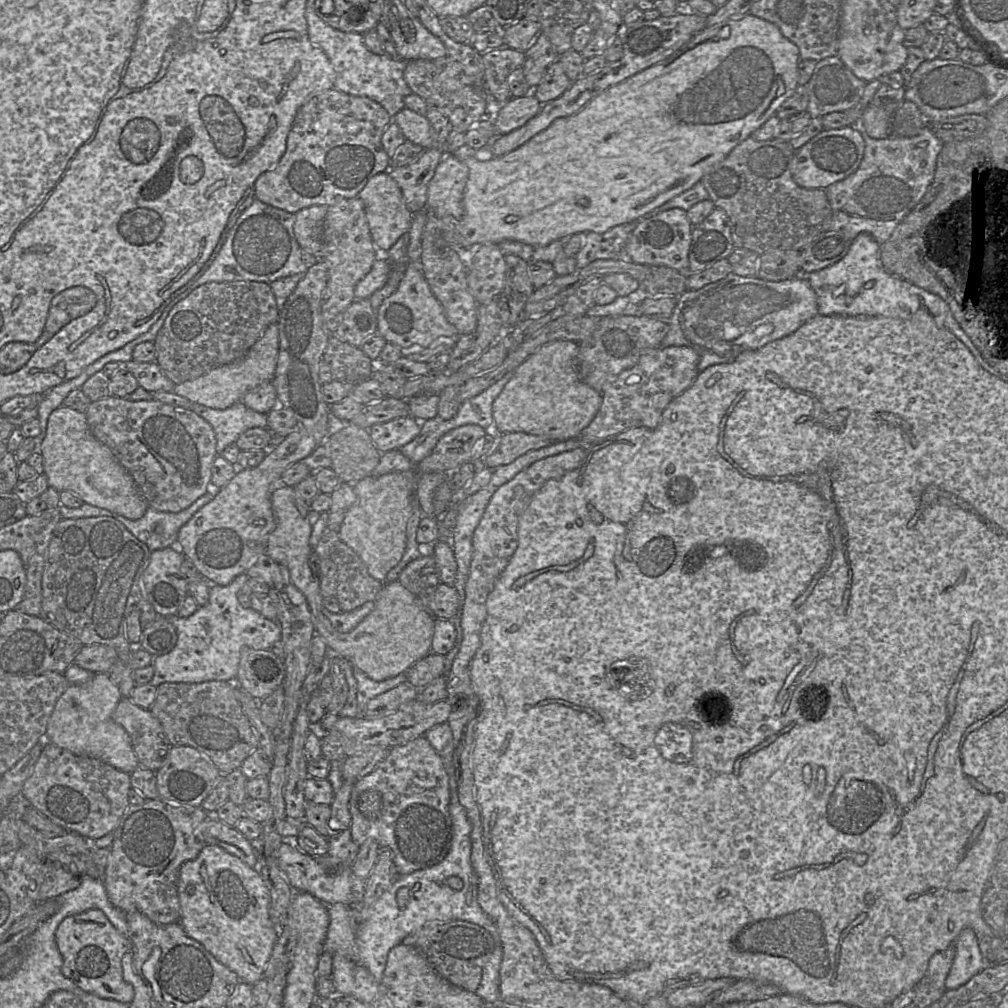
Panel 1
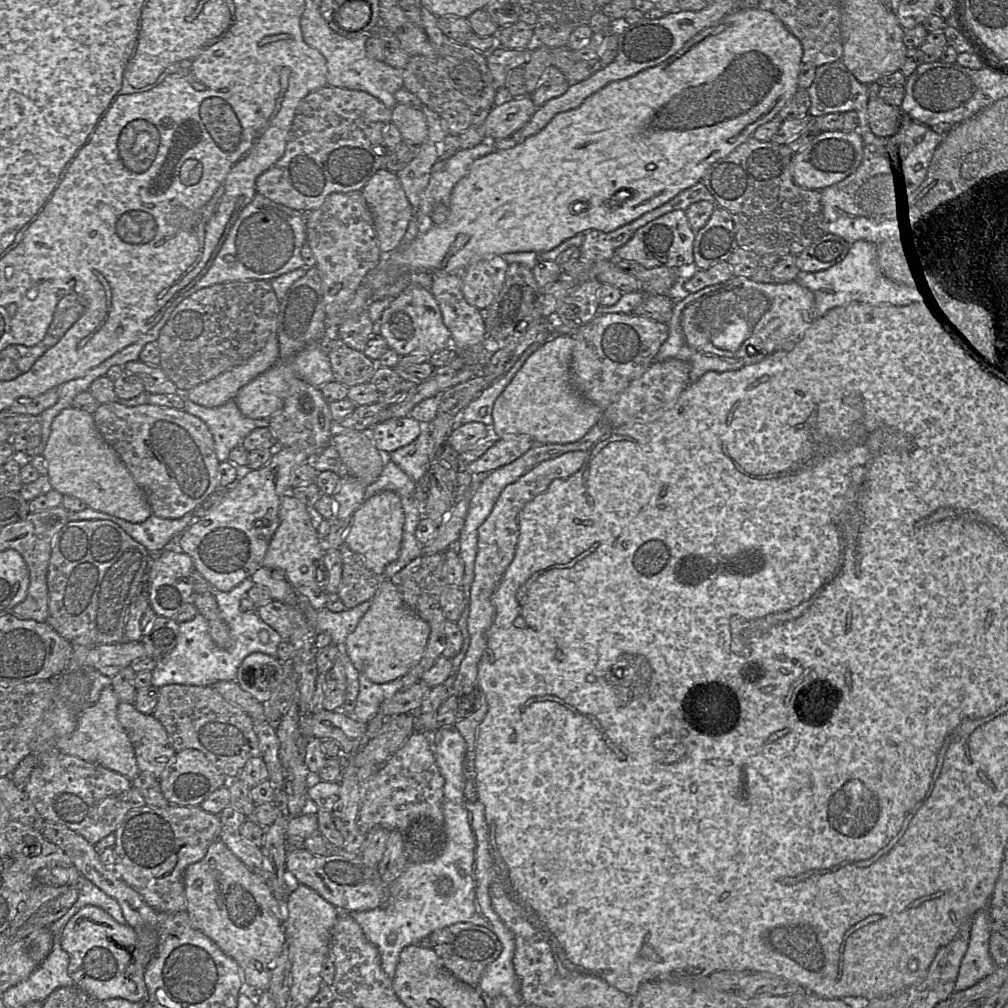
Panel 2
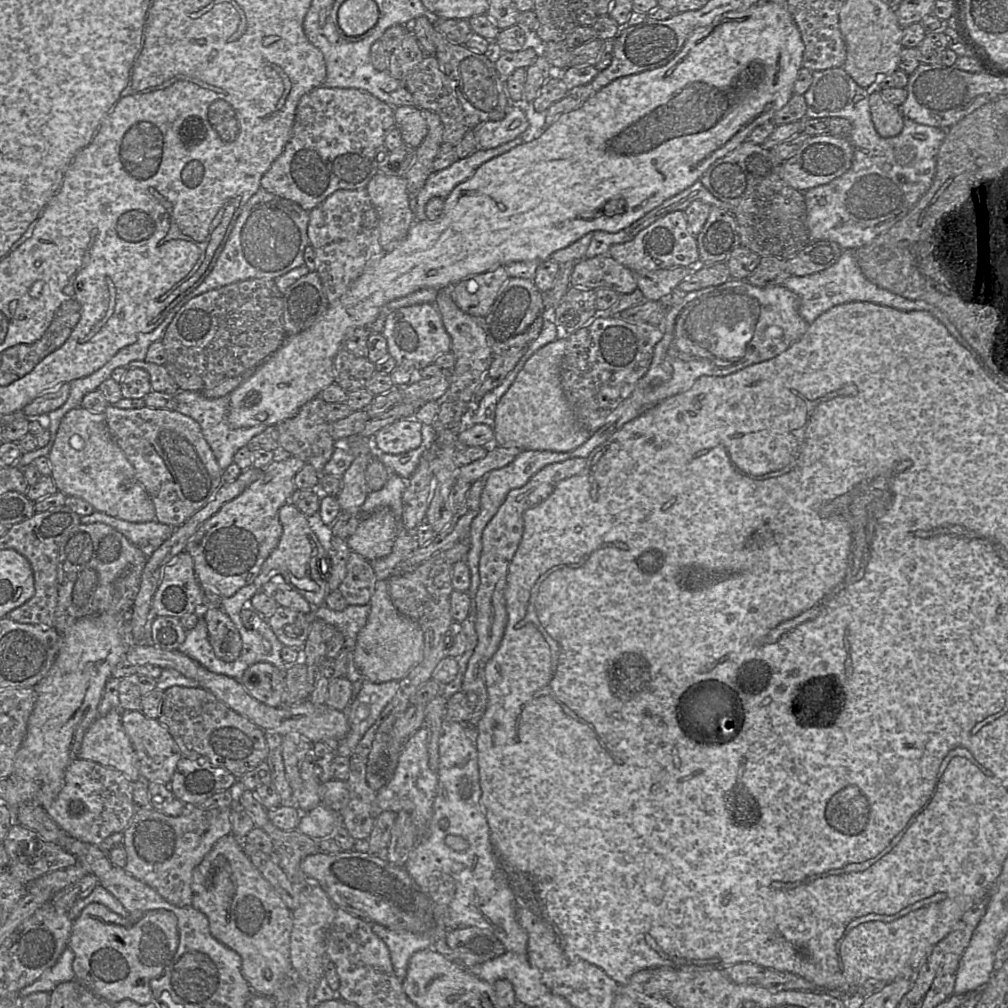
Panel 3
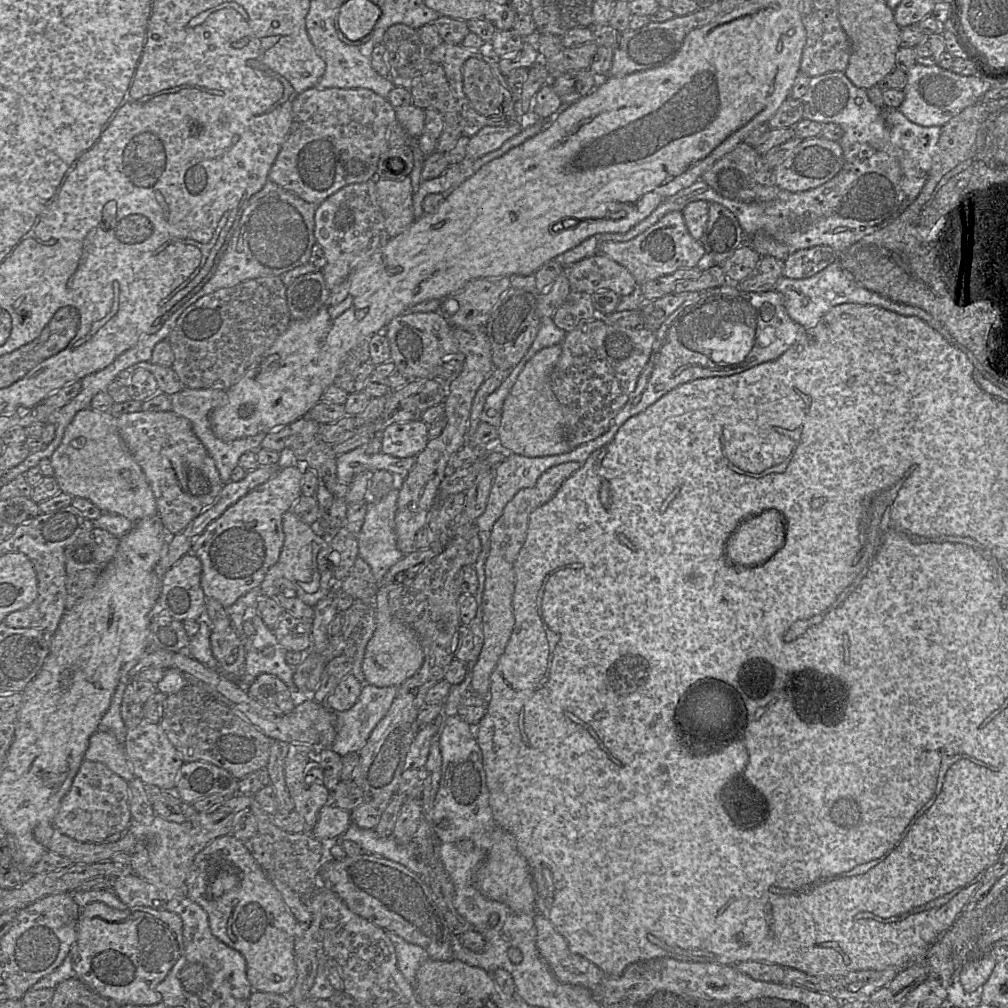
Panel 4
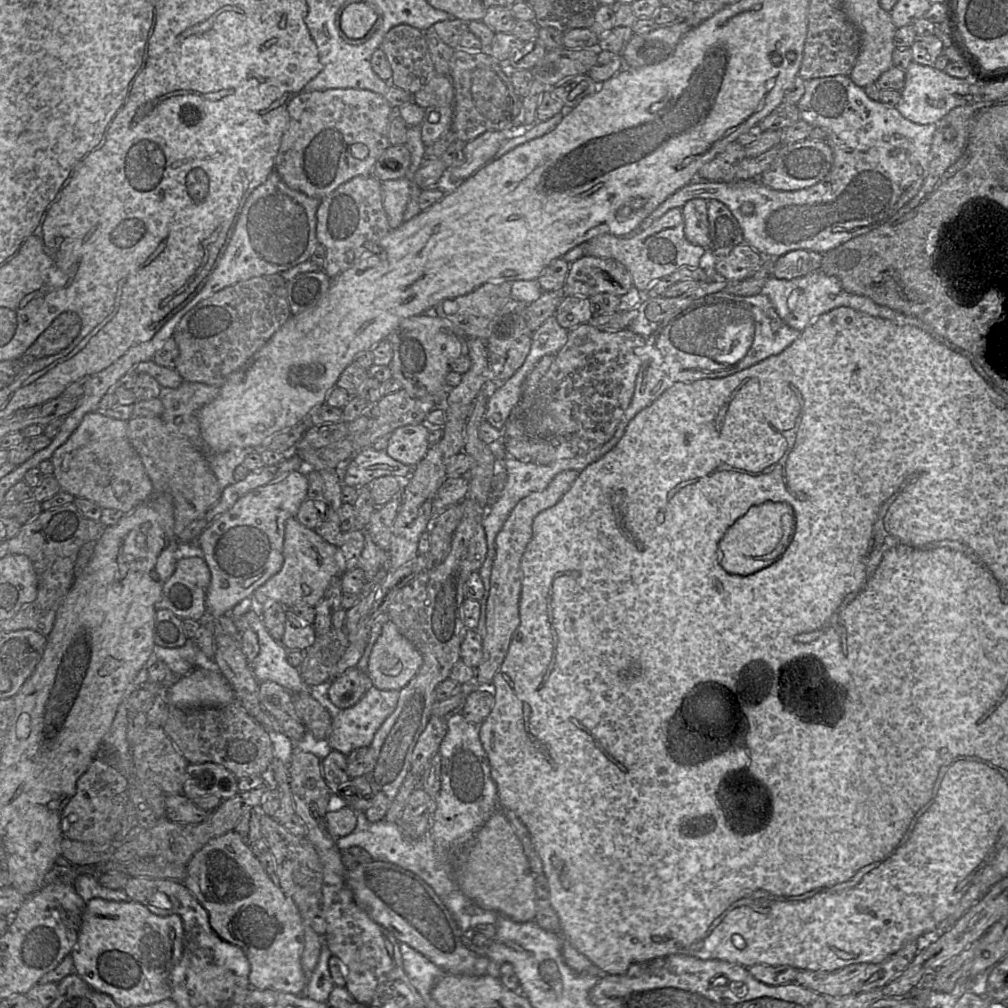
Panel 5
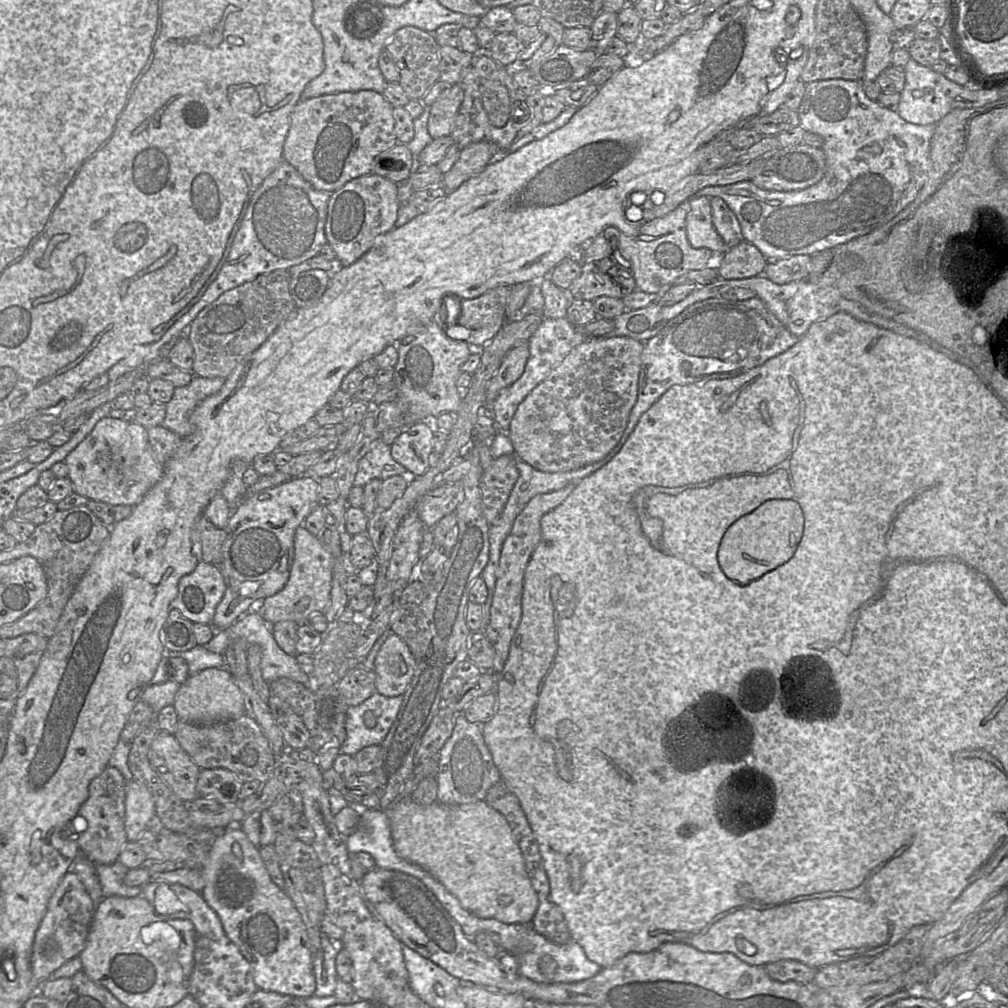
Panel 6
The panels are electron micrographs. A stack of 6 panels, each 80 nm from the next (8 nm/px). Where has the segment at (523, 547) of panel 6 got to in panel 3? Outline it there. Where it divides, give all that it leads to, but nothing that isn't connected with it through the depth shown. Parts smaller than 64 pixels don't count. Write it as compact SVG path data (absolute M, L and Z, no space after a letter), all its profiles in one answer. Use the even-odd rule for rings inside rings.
M576 457L545 466L534 474L524 486L515 488L507 494L504 502L482 532L482 551L479 560L480 584L476 592L476 599L471 601L469 614L461 623L462 630L467 636L466 650L474 651L468 661L461 686L461 691L474 692L478 699L473 717L468 722L470 727L477 725L488 703L485 667L499 648L507 625L508 616L505 600L507 575L509 564L522 539L523 514L529 508L547 499L560 481L580 473L585 465L585 458Z

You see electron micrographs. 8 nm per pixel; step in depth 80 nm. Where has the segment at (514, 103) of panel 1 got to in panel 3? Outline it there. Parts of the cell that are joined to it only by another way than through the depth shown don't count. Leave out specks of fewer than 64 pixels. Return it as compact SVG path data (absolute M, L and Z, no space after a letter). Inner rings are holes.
M510 104L505 117L499 121L487 121L475 127L477 150L492 149L520 137L529 127L526 111L521 104Z

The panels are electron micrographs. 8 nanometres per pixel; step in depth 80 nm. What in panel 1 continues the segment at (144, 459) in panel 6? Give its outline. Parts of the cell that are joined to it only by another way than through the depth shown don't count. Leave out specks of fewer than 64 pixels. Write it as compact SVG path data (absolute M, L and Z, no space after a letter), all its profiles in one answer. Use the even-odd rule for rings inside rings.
M60 406L48 419L46 436L38 451L44 460L44 474L50 487L70 491L84 503L107 509L130 520L138 520L149 505L131 474L121 465L112 450L91 432L85 413Z

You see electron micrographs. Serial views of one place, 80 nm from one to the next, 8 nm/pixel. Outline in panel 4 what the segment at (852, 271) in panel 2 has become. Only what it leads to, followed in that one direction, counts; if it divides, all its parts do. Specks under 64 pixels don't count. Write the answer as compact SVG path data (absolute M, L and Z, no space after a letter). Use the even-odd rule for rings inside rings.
M839 260L807 278L793 279L781 276L774 290L782 295L788 316L806 329L814 326L833 307L843 303L856 303L878 306L904 316L917 316L948 338L947 330L928 312L916 306L893 301L864 288L855 280L852 273L842 267Z

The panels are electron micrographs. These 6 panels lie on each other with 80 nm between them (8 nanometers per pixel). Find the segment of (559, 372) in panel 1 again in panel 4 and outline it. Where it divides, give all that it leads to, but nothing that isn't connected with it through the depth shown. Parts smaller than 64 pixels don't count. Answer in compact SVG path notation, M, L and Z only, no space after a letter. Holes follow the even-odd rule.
M562 344L543 348L524 366L503 403L501 423L497 429L502 447L500 450L526 457L558 455L572 450L565 436L565 421L561 405L551 387L551 376L561 353Z

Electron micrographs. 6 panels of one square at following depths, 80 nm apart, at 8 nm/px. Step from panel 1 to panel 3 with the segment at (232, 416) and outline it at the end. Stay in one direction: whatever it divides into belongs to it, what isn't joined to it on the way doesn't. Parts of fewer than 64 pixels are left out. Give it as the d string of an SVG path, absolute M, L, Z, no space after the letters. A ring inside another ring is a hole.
M179 389L174 396L177 401L177 411L199 423L202 433L210 445L221 470L225 470L233 463L234 455L240 448L246 447L254 436L268 427L265 424L261 424L249 428L232 428L228 423L229 395L210 399L205 397L201 391Z

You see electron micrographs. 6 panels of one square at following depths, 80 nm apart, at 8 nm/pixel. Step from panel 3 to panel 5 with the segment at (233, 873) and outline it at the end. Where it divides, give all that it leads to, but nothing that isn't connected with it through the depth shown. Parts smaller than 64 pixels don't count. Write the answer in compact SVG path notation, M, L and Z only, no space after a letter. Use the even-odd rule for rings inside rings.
M235 831L211 839L187 864L183 882L207 910L213 931L226 942L239 947L250 963L252 989L304 994L308 979L302 967L305 946L304 921L296 904L265 871L250 845Z

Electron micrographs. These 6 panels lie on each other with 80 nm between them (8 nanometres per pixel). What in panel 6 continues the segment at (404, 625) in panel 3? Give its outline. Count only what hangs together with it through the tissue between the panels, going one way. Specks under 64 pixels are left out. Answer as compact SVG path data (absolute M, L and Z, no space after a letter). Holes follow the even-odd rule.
M391 633L374 661L376 691L387 697L403 695L412 680L415 667L415 658L407 644L401 637Z

